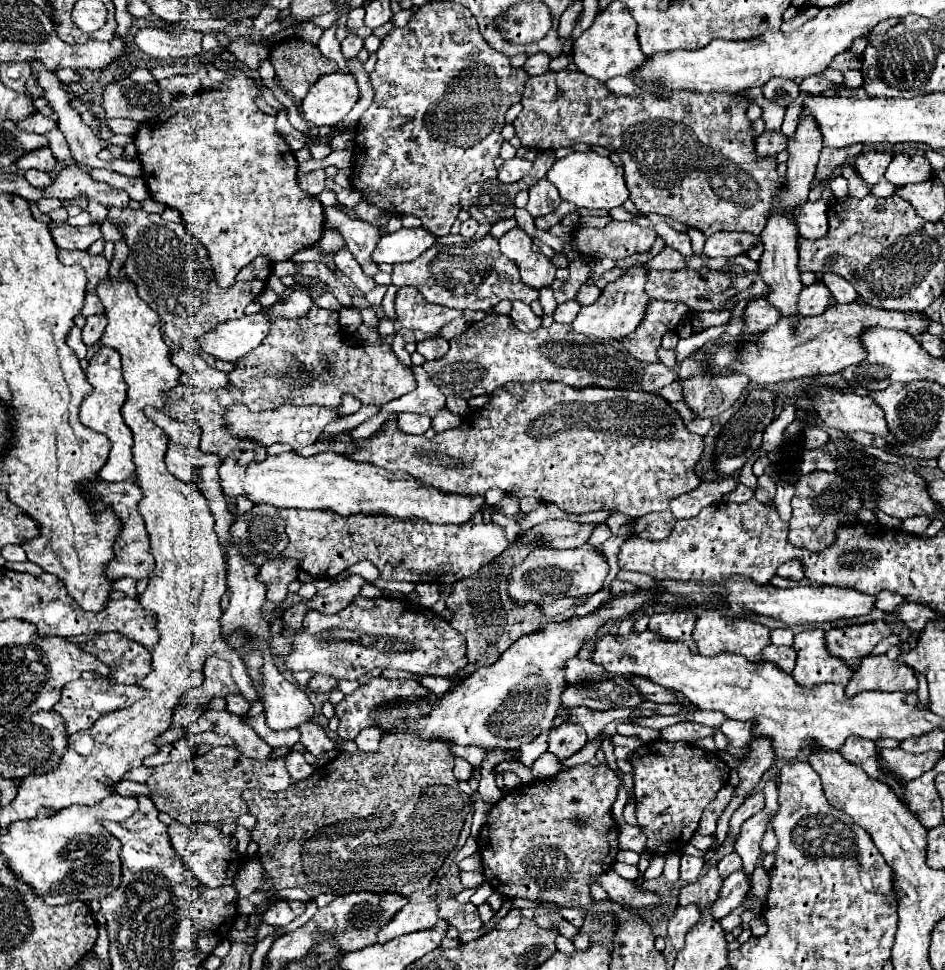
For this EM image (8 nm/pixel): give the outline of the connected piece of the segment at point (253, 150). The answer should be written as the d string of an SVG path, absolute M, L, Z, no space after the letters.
M215 59L213 67L225 71L229 79L221 81L215 89L203 89L195 95L179 93L173 105L149 125L143 123L137 129L135 145L149 195L157 203L181 211L187 231L209 249L217 283L229 287L241 267L249 265L259 255L273 263L287 261L295 251L315 245L323 233L323 205L317 197L309 197L299 189L295 179L297 161L275 129L275 115L261 113L255 103L255 99L263 95L257 83L229 61Z

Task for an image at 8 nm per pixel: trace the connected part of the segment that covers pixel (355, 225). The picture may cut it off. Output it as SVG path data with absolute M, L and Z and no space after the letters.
M325 207L325 229L339 229L339 233L345 237L347 249L359 261L367 277L373 279L381 271L379 265L371 261L371 253L375 251L375 245L383 235L375 225L353 221L347 215L343 215L339 209Z

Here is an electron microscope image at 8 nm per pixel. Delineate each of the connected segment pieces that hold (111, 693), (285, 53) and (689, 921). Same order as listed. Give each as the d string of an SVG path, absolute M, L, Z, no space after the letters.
M85 671L77 681L71 681L63 687L61 691L61 699L59 703L53 707L53 711L57 711L67 725L67 733L71 731L81 731L87 727L93 727L95 719L99 719L104 714L117 711L115 703L123 703L121 707L131 707L137 699L141 699L141 695L145 695L145 689L139 685L121 685L121 683L113 683L109 677L103 677L99 673L93 671Z
M287 37L287 39L275 41L275 43L269 47L269 59L271 59L271 65L275 67L275 75L277 75L277 81L279 81L281 89L283 89L285 93L289 93L295 101L301 101L301 99L307 95L309 87L311 87L319 77L323 77L323 75L327 75L327 73L333 73L333 71L335 71L335 73L339 71L339 67L337 67L335 61L323 57L313 43L307 43L307 41L299 39L299 37Z
M695 903L677 907L675 915L669 921L669 929L667 929L669 941L677 951L685 945L685 933L689 927L693 927L693 923L699 919L699 915L701 915L701 911L699 911L699 905L695 905Z

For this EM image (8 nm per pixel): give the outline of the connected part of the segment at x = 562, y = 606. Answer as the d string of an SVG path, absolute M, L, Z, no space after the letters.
M561 599L561 601L551 603L551 605L539 605L539 609L541 609L543 615L547 615L547 617L555 617L555 615L561 615L561 613L569 611L575 603L577 603L577 599Z

